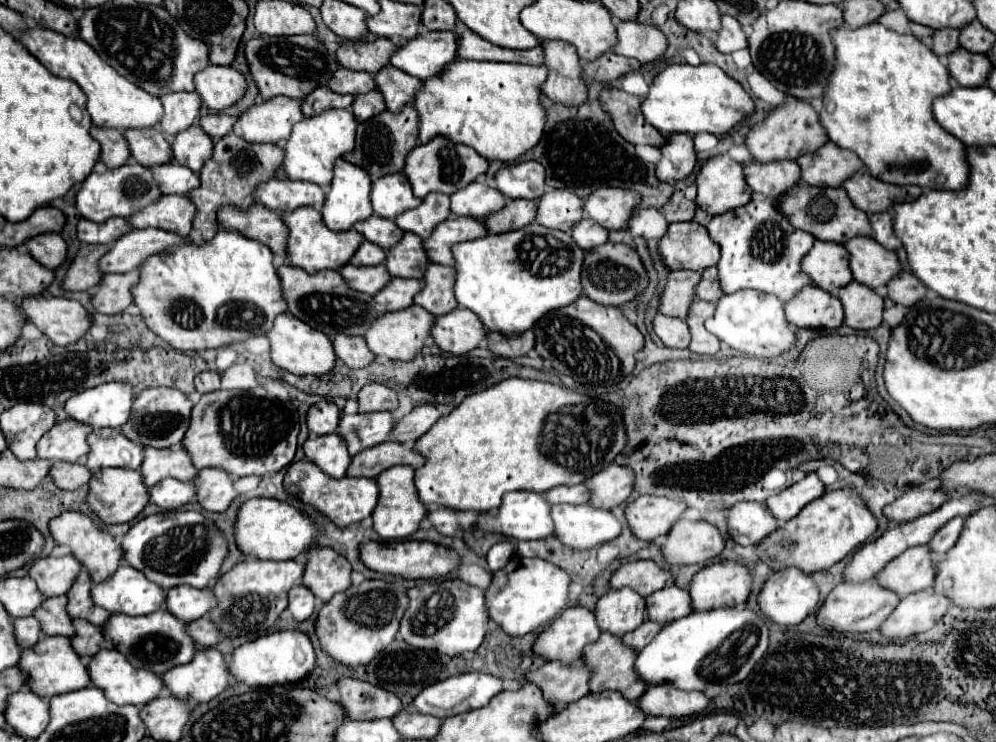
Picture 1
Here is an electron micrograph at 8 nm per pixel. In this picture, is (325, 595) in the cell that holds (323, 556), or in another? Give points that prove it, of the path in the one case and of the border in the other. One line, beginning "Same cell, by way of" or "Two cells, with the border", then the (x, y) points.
Same cell, by way of (321, 582)

